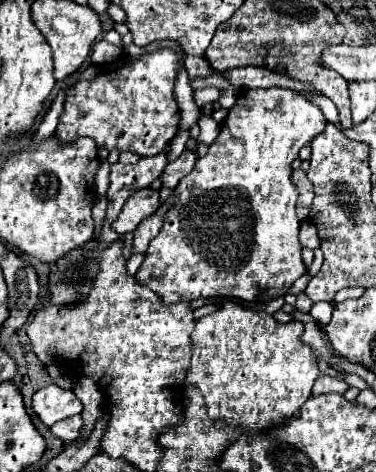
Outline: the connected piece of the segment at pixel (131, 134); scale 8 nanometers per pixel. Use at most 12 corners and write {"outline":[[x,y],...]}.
{"outline":[[176,51],[88,67],[56,135],[160,153],[178,131]]}

